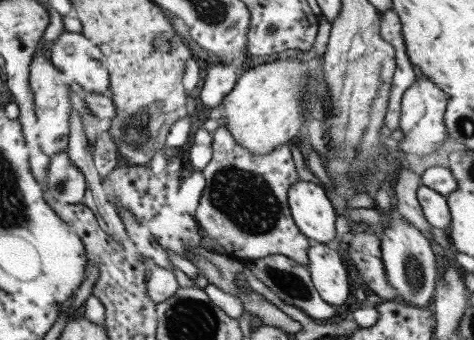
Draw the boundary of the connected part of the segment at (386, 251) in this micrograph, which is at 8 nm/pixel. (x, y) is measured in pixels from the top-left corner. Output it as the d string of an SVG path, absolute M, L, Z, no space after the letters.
M395 209L389 210L387 214L391 218L391 223L383 230L380 244L387 281L395 289L398 302L418 307L421 311L433 298L437 286L440 269L437 266L437 258L430 240L413 224L409 225L405 216L398 214Z

